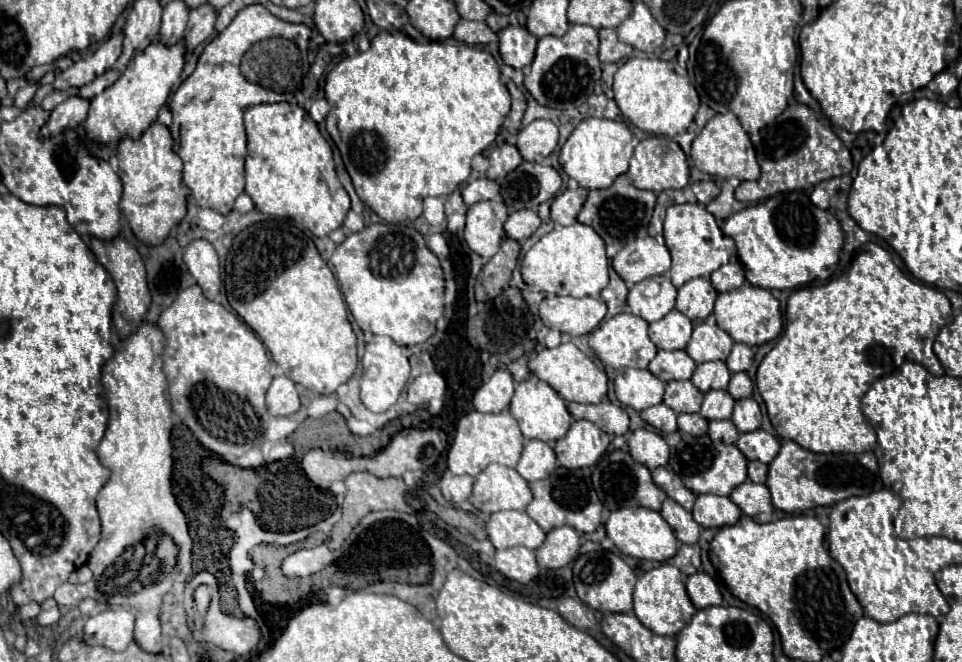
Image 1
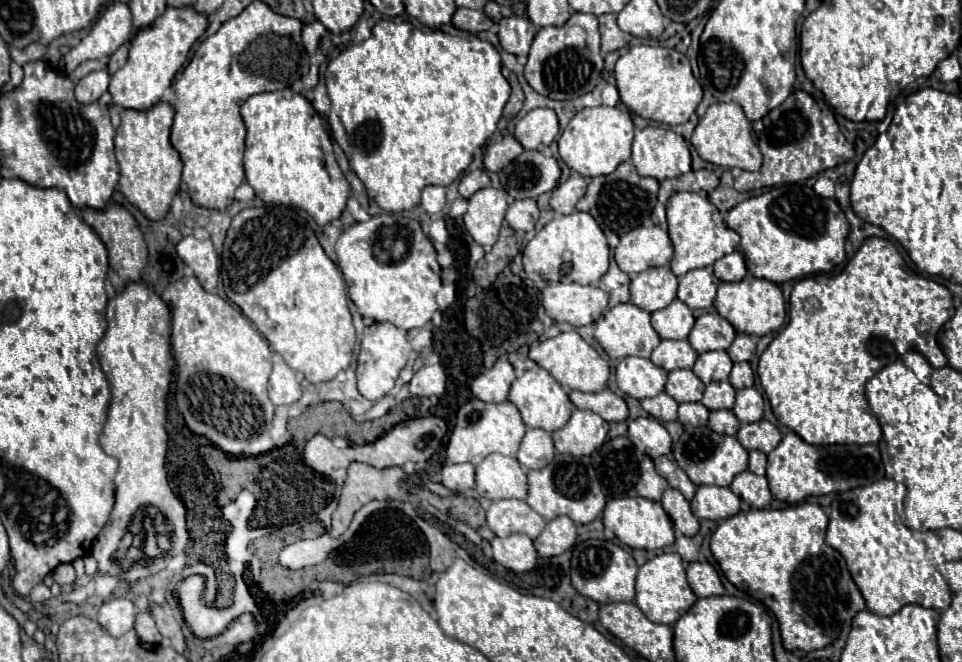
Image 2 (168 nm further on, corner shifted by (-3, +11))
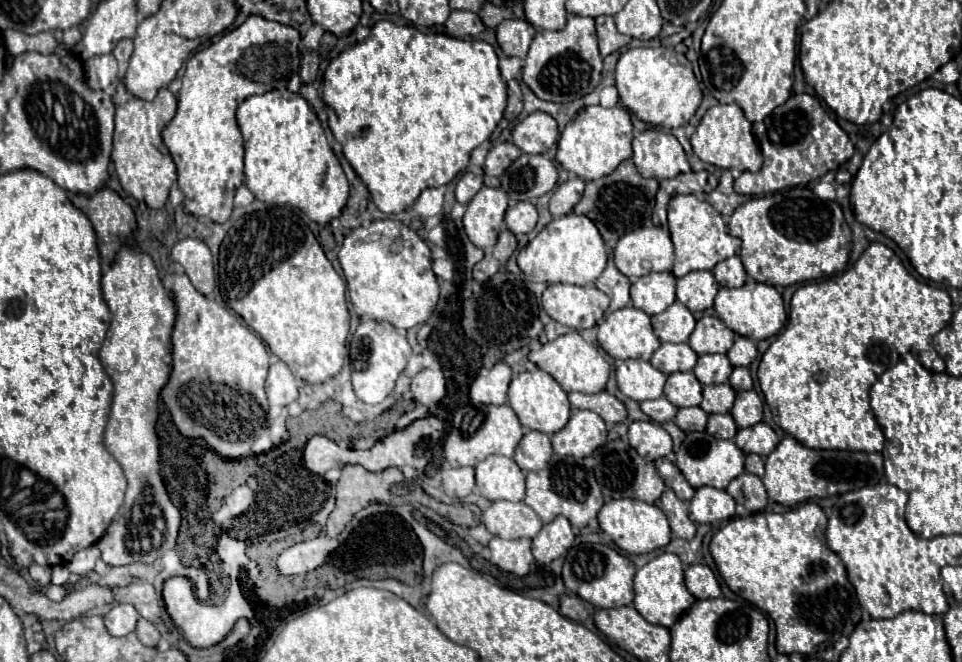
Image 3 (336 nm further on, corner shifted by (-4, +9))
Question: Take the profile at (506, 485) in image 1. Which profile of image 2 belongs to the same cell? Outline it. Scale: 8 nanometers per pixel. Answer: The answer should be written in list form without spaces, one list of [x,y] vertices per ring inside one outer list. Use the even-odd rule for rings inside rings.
[[[490,454],[476,466],[476,490],[490,500],[526,498],[526,472],[512,456]]]

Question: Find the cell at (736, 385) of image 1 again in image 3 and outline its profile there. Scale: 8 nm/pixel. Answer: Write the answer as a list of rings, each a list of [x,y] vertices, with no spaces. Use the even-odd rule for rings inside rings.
[[[733,368],[733,374],[729,376],[729,384],[733,386],[733,390],[751,390],[753,388],[753,380],[747,368]]]

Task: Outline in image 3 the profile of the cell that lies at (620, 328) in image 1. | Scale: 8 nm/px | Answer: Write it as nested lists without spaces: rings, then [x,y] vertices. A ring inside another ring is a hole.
[[[625,306],[621,310],[605,310],[605,314],[601,320],[597,320],[598,332],[597,341],[607,356],[604,356],[608,361],[610,358],[619,358],[619,360],[627,360],[627,358],[641,358],[641,360],[649,360],[653,356],[653,352],[661,346],[661,342],[657,340],[657,336],[653,334],[651,328],[651,320],[649,316],[635,308],[635,306]]]

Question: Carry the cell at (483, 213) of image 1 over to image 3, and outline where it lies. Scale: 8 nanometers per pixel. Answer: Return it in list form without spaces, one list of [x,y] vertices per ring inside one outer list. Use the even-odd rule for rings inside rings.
[[[483,186],[477,196],[467,204],[463,216],[463,226],[469,240],[479,248],[495,246],[503,226],[505,210],[509,206],[509,196],[499,188]]]

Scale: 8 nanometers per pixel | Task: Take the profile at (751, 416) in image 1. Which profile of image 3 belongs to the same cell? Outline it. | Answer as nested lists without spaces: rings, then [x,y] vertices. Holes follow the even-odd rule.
[[[755,390],[737,392],[735,404],[731,408],[731,416],[735,418],[737,428],[749,428],[763,418],[763,402]]]

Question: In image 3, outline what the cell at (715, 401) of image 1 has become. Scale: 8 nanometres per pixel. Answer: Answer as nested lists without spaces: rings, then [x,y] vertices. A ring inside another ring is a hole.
[[[711,384],[703,386],[703,402],[701,408],[707,414],[715,412],[729,412],[735,402],[735,392],[729,384]]]

